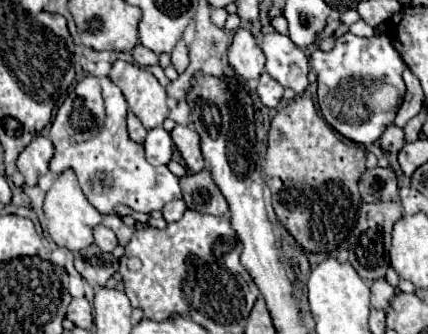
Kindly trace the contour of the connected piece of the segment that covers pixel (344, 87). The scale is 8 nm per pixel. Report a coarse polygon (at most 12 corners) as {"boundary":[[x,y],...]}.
{"boundary":[[387,35],[313,51],[319,109],[375,143],[405,95]]}

